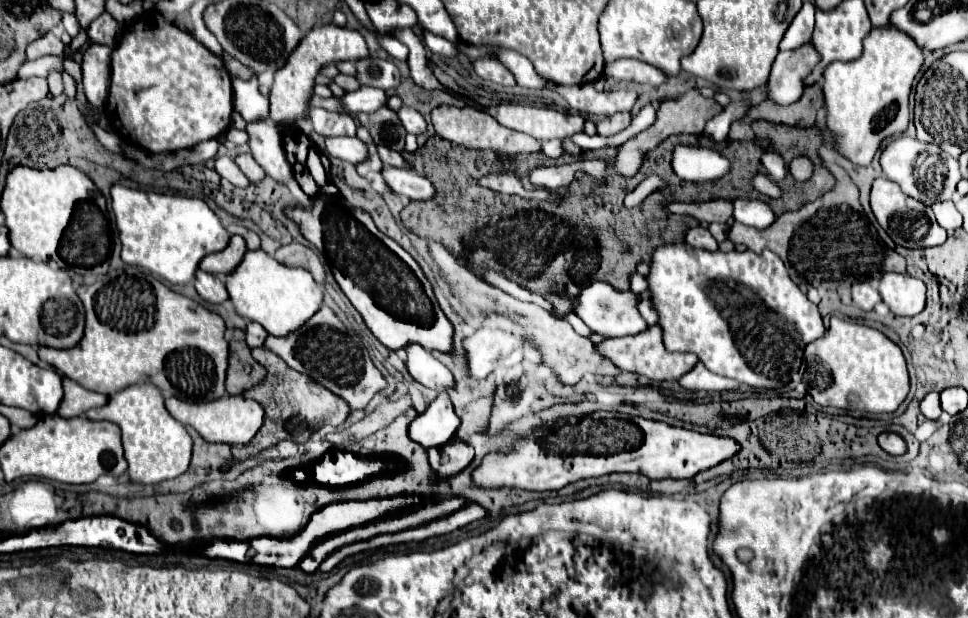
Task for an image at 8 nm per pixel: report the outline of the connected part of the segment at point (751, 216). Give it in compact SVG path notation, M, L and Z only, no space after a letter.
M733 200L733 218L745 226L765 228L773 222L775 214L761 200Z

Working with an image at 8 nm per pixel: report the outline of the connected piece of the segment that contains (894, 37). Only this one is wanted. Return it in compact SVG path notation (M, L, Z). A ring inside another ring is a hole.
M893 26L873 28L863 40L863 56L857 62L833 62L823 74L823 96L827 110L827 130L831 132L835 150L857 166L869 166L881 142L887 136L903 134L909 124L909 92L923 64L923 50L903 32Z

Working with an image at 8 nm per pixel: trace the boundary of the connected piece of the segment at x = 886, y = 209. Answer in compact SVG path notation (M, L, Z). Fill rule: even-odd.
M877 178L871 188L871 208L881 224L881 228L893 238L895 244L905 248L927 248L927 246L939 246L947 240L945 228L941 228L933 216L931 206L925 206L917 202L915 198L909 198L899 190L895 182L889 182L887 178Z

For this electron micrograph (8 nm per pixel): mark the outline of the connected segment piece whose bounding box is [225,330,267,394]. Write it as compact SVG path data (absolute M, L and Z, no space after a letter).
M233 330L229 340L229 368L227 368L227 392L241 394L243 390L259 384L265 378L265 368L251 356L251 348L245 344L245 332Z

